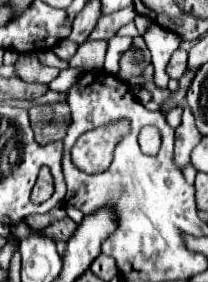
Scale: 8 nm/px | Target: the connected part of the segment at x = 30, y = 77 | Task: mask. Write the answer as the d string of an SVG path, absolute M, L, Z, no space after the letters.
M34 52L20 54L20 58L16 62L16 70L18 70L18 78L22 78L26 82L42 82L42 84L52 82L60 74L58 68L48 68L44 64L40 64L40 60Z

